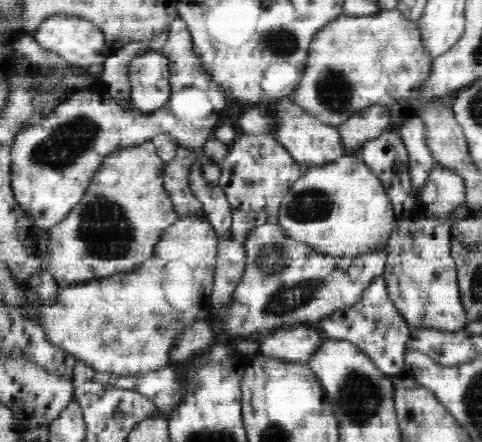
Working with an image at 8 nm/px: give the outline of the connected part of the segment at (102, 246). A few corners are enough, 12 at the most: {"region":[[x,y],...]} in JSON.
{"region":[[150,139],[49,228],[60,290],[138,270],[179,220]]}

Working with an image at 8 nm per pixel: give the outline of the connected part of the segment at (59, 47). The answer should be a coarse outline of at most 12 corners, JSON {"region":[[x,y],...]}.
{"region":[[63,16],[38,25],[44,50],[73,66],[103,63],[102,31],[85,18]]}

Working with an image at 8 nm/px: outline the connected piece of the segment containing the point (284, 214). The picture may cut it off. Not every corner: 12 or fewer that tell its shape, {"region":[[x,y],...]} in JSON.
{"region":[[356,154],[309,166],[278,223],[322,254],[366,254],[397,223]]}

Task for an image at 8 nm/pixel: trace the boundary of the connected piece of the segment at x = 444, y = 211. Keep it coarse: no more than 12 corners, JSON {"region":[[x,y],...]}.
{"region":[[433,165],[417,204],[445,217],[465,203],[465,179]]}

